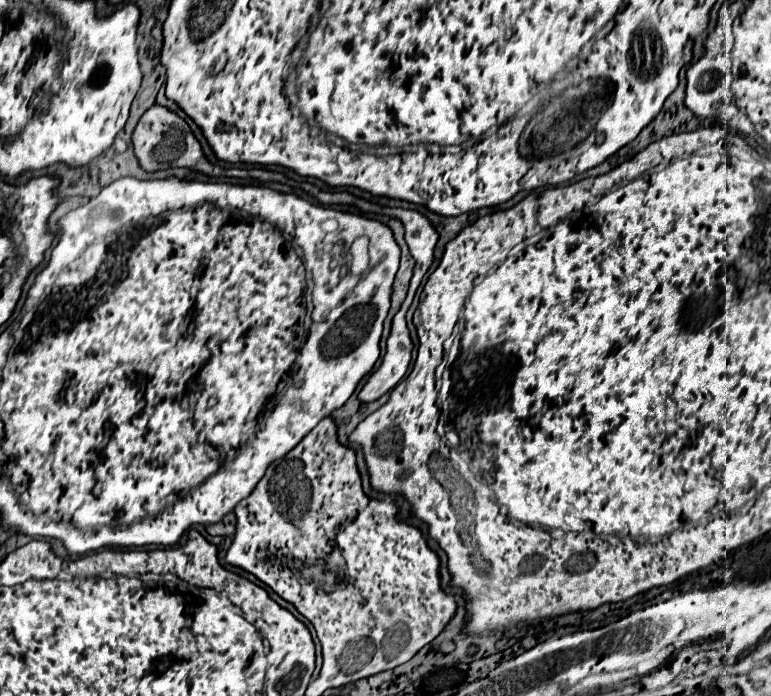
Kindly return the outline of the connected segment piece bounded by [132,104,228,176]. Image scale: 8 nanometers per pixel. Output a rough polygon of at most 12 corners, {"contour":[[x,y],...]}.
{"contour":[[154,104],[132,134],[148,172],[172,164],[228,176],[212,164],[192,128]]}

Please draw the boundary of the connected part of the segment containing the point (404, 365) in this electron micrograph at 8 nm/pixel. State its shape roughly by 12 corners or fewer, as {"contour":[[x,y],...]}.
{"contour":[[404,314],[392,320],[382,364],[360,390],[362,402],[384,396],[408,370],[414,344]]}

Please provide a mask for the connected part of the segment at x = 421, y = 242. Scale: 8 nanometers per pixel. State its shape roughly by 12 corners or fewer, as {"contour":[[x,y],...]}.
{"contour":[[388,208],[406,228],[406,244],[418,262],[416,290],[432,264],[438,232],[418,210]]}

